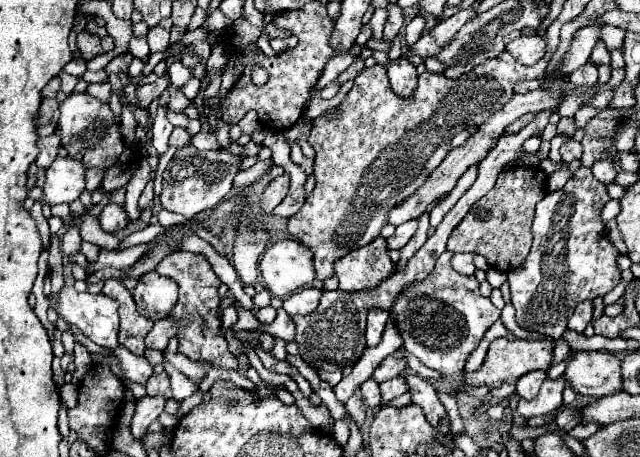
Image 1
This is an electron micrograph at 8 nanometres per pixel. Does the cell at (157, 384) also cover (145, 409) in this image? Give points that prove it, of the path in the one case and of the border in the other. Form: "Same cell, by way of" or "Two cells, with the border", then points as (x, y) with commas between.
Two cells, with the border (147, 396), (153, 397), (156, 395), (161, 395), (169, 398)

